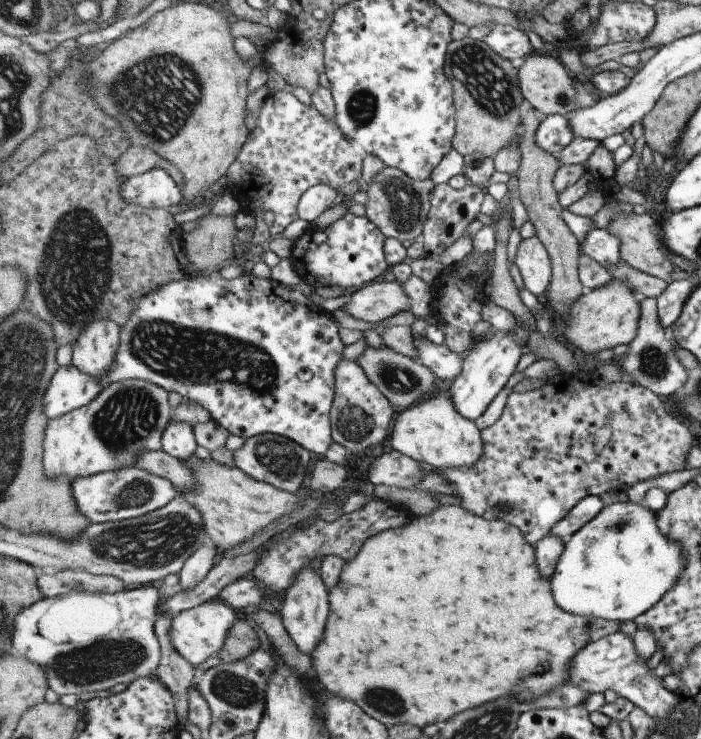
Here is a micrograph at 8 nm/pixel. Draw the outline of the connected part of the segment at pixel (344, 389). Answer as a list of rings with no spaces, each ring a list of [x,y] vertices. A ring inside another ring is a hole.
[[[343,359],[336,370],[336,397],[332,406],[332,436],[351,454],[363,454],[367,448],[381,444],[391,430],[395,408],[391,401],[367,378],[355,361]]]

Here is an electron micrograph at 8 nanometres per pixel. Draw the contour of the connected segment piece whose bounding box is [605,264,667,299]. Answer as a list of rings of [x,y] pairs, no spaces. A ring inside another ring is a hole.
[[[627,264],[627,266],[605,266],[609,272],[613,272],[613,276],[621,282],[626,282],[633,289],[638,299],[642,298],[659,298],[665,292],[667,282],[661,278],[651,276],[647,272],[637,270],[635,266]]]

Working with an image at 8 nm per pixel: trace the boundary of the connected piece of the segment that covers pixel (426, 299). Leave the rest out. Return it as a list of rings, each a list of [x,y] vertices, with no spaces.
[[[411,273],[409,278],[402,283],[402,286],[409,298],[410,312],[414,316],[414,321],[410,328],[411,336],[422,339],[425,336],[425,328],[428,326],[423,320],[431,310],[429,285]]]

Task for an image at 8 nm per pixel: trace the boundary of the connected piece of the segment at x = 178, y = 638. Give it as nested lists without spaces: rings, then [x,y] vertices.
[[[219,598],[208,600],[205,604],[191,610],[184,610],[173,618],[173,624],[171,624],[173,646],[193,666],[201,666],[211,656],[219,655],[224,649],[225,642],[228,641],[229,630],[236,624],[236,620],[235,610],[228,603],[221,602]]]

